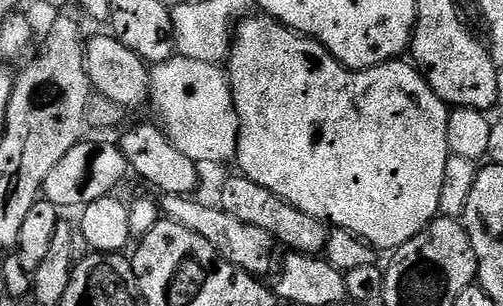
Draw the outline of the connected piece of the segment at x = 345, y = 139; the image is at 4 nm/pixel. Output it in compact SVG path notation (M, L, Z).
M248 16L234 27L233 37L229 42L229 53L225 59L225 81L229 87L229 97L239 117L239 139L235 149L235 158L239 162L238 173L244 178L261 184L261 188L269 188L281 200L293 204L293 208L301 208L318 222L336 230L348 230L358 238L364 238L380 251L394 252L405 245L414 234L419 234L428 222L440 213L439 201L445 176L445 164L451 154L449 140L449 107L442 102L429 88L423 75L410 61L392 60L383 62L368 70L349 70L341 65L320 42L313 38L304 38L296 34L288 26L266 16Z

